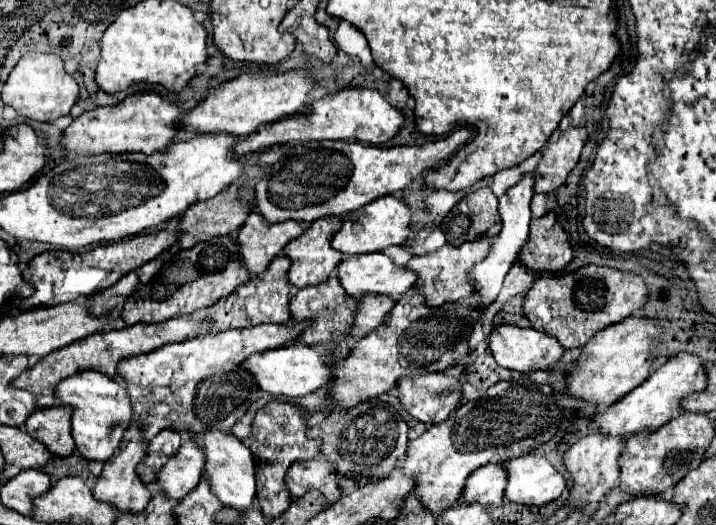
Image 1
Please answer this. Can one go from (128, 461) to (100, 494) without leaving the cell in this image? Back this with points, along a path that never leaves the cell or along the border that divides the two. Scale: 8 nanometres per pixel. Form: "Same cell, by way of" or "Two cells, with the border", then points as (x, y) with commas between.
Same cell, by way of (117, 470), (103, 493)

